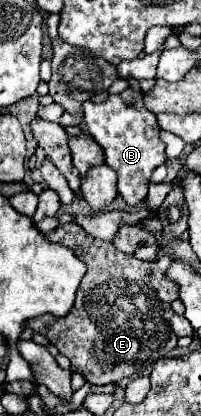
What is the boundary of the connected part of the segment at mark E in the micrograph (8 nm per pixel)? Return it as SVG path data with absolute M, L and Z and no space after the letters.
M77 223L59 225L53 233L47 233L47 239L71 247L85 261L87 273L67 317L43 315L31 319L27 325L35 333L45 335L61 355L69 357L71 371L81 373L91 385L109 385L121 379L149 375L153 363L177 347L177 337L169 325L169 319L175 315L171 303L177 299L177 287L165 277L173 255L161 249L159 261L139 261L117 251L111 241L87 235Z

